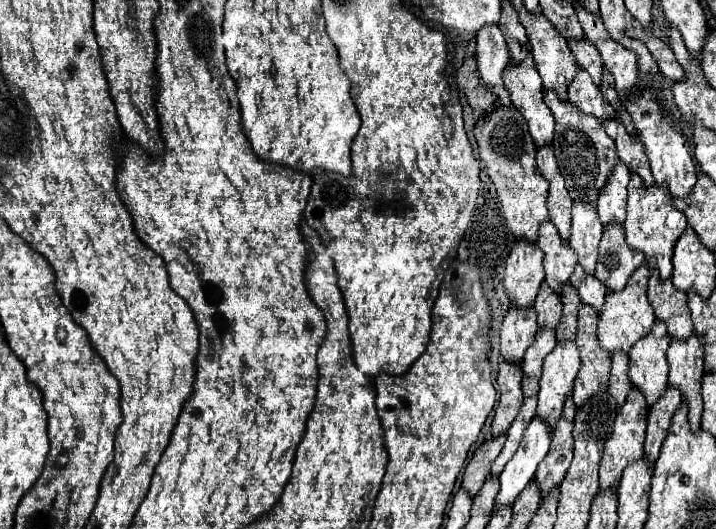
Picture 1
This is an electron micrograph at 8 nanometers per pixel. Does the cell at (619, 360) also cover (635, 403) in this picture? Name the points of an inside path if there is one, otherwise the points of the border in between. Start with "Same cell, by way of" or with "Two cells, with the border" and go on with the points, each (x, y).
Two cells, with the border (619, 408), (624, 406), (624, 403), (626, 402), (626, 397), (628, 396), (628, 393), (632, 390), (633, 386)

